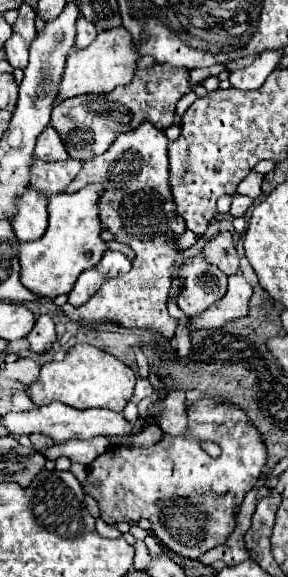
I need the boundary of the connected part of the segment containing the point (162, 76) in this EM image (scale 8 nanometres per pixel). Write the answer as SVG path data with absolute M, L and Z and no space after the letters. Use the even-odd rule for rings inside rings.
M156 64L144 70L144 80L142 72L136 72L130 84L118 86L108 94L84 94L72 100L62 100L52 108L50 124L60 134L70 158L84 162L104 154L118 134L130 132L142 122L152 122L158 130L176 124L176 102L192 92L192 88L194 84L188 80L186 68L164 68L164 64Z

